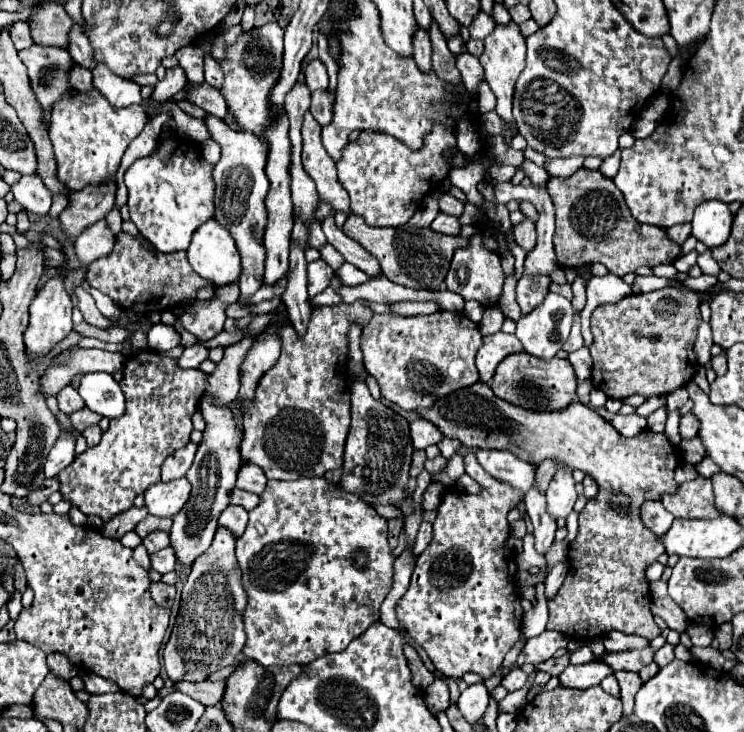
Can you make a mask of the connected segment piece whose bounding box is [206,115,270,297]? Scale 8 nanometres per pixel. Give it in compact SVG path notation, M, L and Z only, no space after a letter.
M208 115L206 125L212 133L212 139L220 143L222 157L214 165L214 183L216 183L216 197L214 197L214 219L230 231L238 245L238 253L242 257L242 277L240 277L240 295L250 297L262 285L264 275L264 245L254 237L254 233L264 233L266 227L266 207L264 199L268 193L268 177L264 173L266 165L266 141L254 137L254 133L236 133L232 131L222 119Z

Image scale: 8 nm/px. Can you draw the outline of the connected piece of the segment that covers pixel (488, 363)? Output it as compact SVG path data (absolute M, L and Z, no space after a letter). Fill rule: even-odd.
M498 331L494 335L484 337L484 345L482 345L482 349L478 349L478 357L476 357L480 381L490 381L498 363L504 357L518 353L518 351L522 351L522 343L516 339L516 335Z

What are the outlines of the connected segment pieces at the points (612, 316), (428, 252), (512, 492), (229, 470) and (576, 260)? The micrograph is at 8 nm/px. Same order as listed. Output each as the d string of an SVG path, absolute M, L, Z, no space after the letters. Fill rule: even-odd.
M664 287L652 293L628 295L618 303L596 307L592 313L592 335L594 341L590 345L590 355L594 361L592 367L592 383L596 389L604 391L612 399L626 399L628 395L642 393L646 397L672 393L678 387L684 387L698 371L698 361L694 357L694 337L700 317L700 299L694 291Z
M350 215L342 231L346 231L350 239L358 241L364 249L368 249L372 255L378 257L384 277L388 277L392 283L412 287L412 289L428 289L428 291L434 291L444 283L454 251L466 243L464 237L446 237L446 235L434 233L430 227L422 227L422 229L370 227L364 223L364 217L358 217L358 215Z
M474 453L464 457L466 473L476 479L484 491L484 495L470 495L470 493L454 493L448 489L440 501L438 517L434 521L434 539L424 549L424 553L416 559L416 567L412 573L410 587L406 595L400 599L396 613L398 619L404 623L408 635L424 647L430 661L438 671L446 677L458 679L464 673L472 671L478 673L482 679L490 679L496 669L502 665L504 655L512 649L512 645L520 639L522 631L522 605L520 595L516 591L516 561L514 553L506 549L506 537L510 535L508 525L508 511L512 511L518 503L524 501L524 493L490 477L476 461Z
M204 397L198 403L198 409L204 415L206 431L202 443L198 445L194 463L186 473L186 479L192 483L192 493L186 505L182 507L182 511L178 513L178 517L174 517L174 525L170 531L172 549L176 551L176 557L182 565L190 565L200 553L204 553L210 547L216 533L218 515L230 505L230 493L234 489L240 467L240 455L238 455L240 431L236 429L234 415L230 413L228 405L216 407L212 399Z
M578 169L568 179L552 179L548 192L555 210L554 253L562 269L602 263L610 273L624 277L642 265L656 267L670 263L680 253L680 247L666 237L664 229L634 221L620 189L612 179L602 177L600 171Z

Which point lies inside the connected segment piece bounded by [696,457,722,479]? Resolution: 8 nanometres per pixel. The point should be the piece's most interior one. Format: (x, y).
(706, 468)

